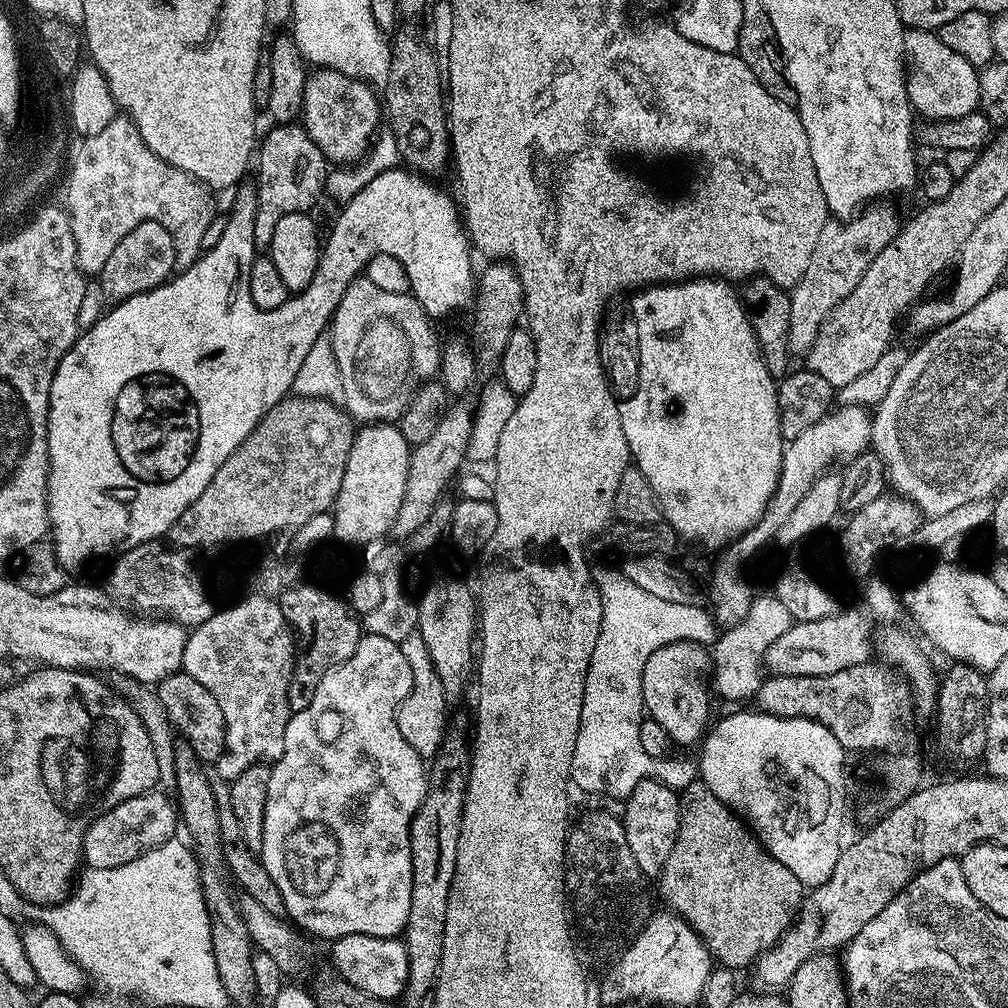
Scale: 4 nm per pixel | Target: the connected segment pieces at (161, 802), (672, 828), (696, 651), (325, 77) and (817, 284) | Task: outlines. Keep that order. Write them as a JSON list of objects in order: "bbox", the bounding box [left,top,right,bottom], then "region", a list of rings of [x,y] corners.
[{"bbox":[83,790,178,868],"region":[[[153,790],[126,798],[89,823],[84,835],[83,863],[90,868],[126,866],[126,862],[134,862],[144,852],[173,839],[176,828],[178,832],[178,808],[167,791]]]},{"bbox":[623,778,680,877],"region":[[[649,778],[638,782],[623,804],[626,843],[630,845],[630,854],[634,854],[634,862],[638,862],[641,877],[659,877],[662,866],[666,866],[666,858],[670,858],[670,850],[674,850],[674,838],[678,838],[680,797],[677,789]]]},{"bbox":[642,640,710,745],"region":[[[679,640],[673,644],[662,646],[646,658],[646,666],[642,670],[642,694],[644,695],[644,711],[658,726],[670,734],[673,745],[692,744],[705,735],[709,727],[708,692],[710,696],[710,652],[705,645],[694,640]]]},{"bbox":[302,70,382,166],"region":[[[316,70],[306,82],[302,123],[318,150],[322,150],[325,161],[351,166],[369,151],[381,127],[382,100],[377,89],[363,80],[331,70]]]},{"bbox":[788,202,901,355],"region":[[[880,202],[873,203],[851,220],[841,222],[832,218],[822,226],[822,234],[818,234],[818,242],[814,242],[814,250],[810,254],[810,262],[806,262],[802,278],[790,289],[792,301],[788,348],[793,355],[807,353],[822,321],[846,294],[850,294],[850,290],[858,284],[872,259],[900,231],[901,221],[899,219],[896,221],[895,214],[887,212],[882,205]]]}]

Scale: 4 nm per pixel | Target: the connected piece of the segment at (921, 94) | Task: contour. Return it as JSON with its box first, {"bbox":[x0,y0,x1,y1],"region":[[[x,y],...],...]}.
{"bbox":[904,28,980,122],"region":[[[910,28],[904,34],[904,67],[908,82],[908,102],[913,113],[935,122],[962,118],[977,111],[980,102],[980,72],[962,54],[950,50],[935,31]]]}

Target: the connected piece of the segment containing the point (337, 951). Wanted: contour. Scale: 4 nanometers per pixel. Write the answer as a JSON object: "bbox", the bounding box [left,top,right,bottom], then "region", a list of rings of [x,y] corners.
{"bbox":[330,934,410,1002],"region":[[[346,934],[331,941],[330,948],[332,948],[333,964],[331,967],[341,980],[350,986],[358,986],[358,990],[366,990],[366,994],[374,994],[374,998],[392,1002],[395,1001],[395,996],[396,999],[403,997],[410,970],[403,939],[394,936],[374,938],[366,934]]]}

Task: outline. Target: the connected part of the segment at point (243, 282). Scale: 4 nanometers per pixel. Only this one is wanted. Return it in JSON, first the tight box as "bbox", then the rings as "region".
{"bbox":[48,166,478,570],"region":[[[393,166],[378,174],[370,182],[366,182],[366,186],[358,189],[353,196],[347,197],[348,205],[341,210],[340,217],[333,222],[328,236],[326,232],[326,239],[323,241],[318,258],[318,270],[314,270],[314,278],[310,278],[310,286],[306,286],[299,294],[289,295],[287,302],[278,306],[278,310],[262,310],[254,306],[250,298],[250,262],[254,262],[258,254],[254,242],[256,190],[252,186],[237,187],[234,192],[236,201],[232,204],[232,212],[227,213],[226,234],[222,234],[218,246],[201,251],[189,268],[165,280],[154,290],[143,292],[129,300],[119,301],[115,306],[109,307],[112,309],[97,324],[92,324],[89,328],[87,325],[81,331],[54,374],[48,403],[48,520],[51,535],[53,537],[56,535],[56,552],[60,555],[59,567],[71,570],[78,567],[83,560],[92,560],[95,556],[112,558],[142,543],[167,537],[182,512],[206,490],[214,474],[217,474],[218,468],[254,431],[261,418],[292,392],[292,383],[298,374],[298,366],[302,366],[306,354],[310,354],[310,346],[314,346],[314,342],[318,342],[325,335],[326,329],[332,322],[332,313],[335,312],[342,294],[346,294],[353,280],[363,273],[370,258],[380,254],[390,254],[398,258],[398,262],[402,262],[406,270],[411,295],[415,296],[416,301],[424,307],[425,314],[433,321],[439,322],[443,316],[448,316],[451,312],[460,312],[464,307],[467,309],[473,303],[478,276],[475,271],[472,273],[474,248],[462,223],[461,209],[455,199],[452,201],[442,189],[435,188],[432,184],[435,183],[429,177],[415,170],[409,171],[404,166]]]}

